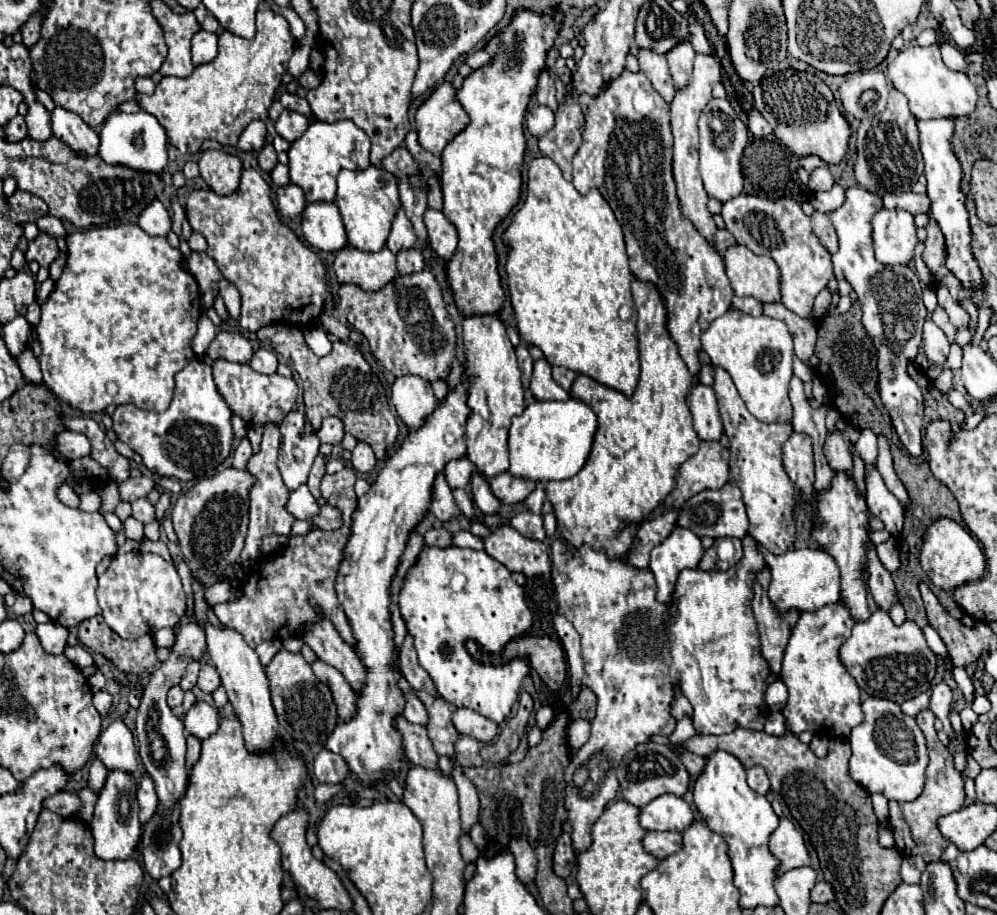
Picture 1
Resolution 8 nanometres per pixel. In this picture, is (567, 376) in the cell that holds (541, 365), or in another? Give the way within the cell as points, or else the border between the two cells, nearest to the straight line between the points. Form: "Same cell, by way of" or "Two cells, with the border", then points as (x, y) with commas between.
Two cells, with the border (552, 366), (553, 379), (563, 389), (570, 391)

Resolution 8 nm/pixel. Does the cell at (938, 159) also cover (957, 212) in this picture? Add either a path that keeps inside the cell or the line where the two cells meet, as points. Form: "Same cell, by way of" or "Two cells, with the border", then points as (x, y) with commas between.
Same cell, by way of (955, 204)

